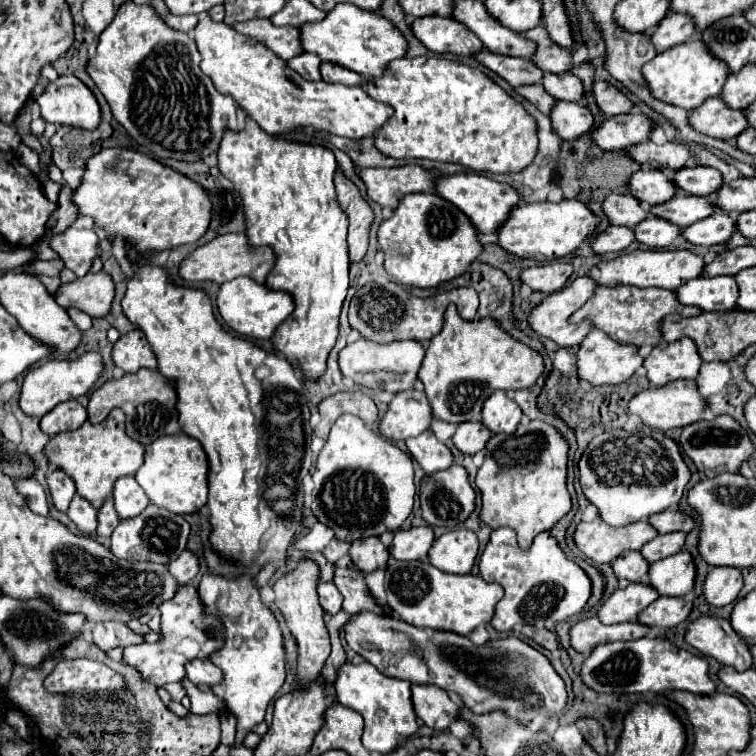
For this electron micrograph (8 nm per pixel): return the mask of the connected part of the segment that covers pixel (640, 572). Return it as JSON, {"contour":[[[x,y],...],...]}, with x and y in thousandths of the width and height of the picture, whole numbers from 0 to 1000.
{"contour":[[[825,730],[825,735],[817,735],[817,741],[810,746],[812,759],[817,767],[831,770],[847,770],[857,759],[857,741],[847,735],[847,730]]]}

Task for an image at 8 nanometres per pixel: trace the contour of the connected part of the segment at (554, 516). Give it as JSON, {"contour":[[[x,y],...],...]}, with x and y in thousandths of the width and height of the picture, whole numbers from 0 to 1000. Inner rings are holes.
{"contour":[[[693,556],[683,574],[653,574],[643,595],[643,608],[627,635],[638,651],[635,685],[653,701],[661,696],[683,701],[688,725],[698,725],[709,706],[728,701],[757,675],[749,646],[754,587],[733,563],[717,556]]]}

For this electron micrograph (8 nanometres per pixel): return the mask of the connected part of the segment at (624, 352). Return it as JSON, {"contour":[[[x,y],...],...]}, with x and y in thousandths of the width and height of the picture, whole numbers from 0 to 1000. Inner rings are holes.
{"contour":[[[786,434],[772,452],[767,455],[765,466],[762,466],[762,484],[765,484],[765,497],[767,503],[775,503],[786,511],[796,511],[796,508],[820,508],[828,505],[849,481],[852,474],[844,468],[844,458],[836,455],[820,455],[815,450],[810,450],[802,439],[794,439],[791,434]]]}

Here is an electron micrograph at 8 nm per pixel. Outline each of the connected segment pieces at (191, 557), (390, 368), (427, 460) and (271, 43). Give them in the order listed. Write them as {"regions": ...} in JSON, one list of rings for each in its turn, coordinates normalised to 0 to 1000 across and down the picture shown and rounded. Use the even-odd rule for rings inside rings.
{"regions":[[[[243,728],[235,741],[228,741],[222,746],[222,754],[228,757],[228,762],[233,762],[235,772],[249,772],[262,757],[265,757],[265,743],[262,735],[251,728]]],[[[476,447],[460,455],[458,460],[452,460],[447,471],[447,481],[455,497],[463,497],[468,505],[484,513],[511,516],[519,521],[548,513],[558,476],[561,476],[561,455],[550,450],[521,450],[513,455],[497,455],[497,452]]],[[[558,571],[556,577],[550,579],[540,579],[537,582],[537,590],[545,601],[545,606],[553,611],[553,616],[569,630],[579,622],[587,622],[587,619],[595,619],[601,606],[598,606],[598,598],[590,587],[585,587],[574,571]]],[[[325,26],[310,34],[317,45],[331,48],[354,61],[373,79],[386,79],[402,71],[397,42],[389,34],[362,34],[357,26]]]]}

